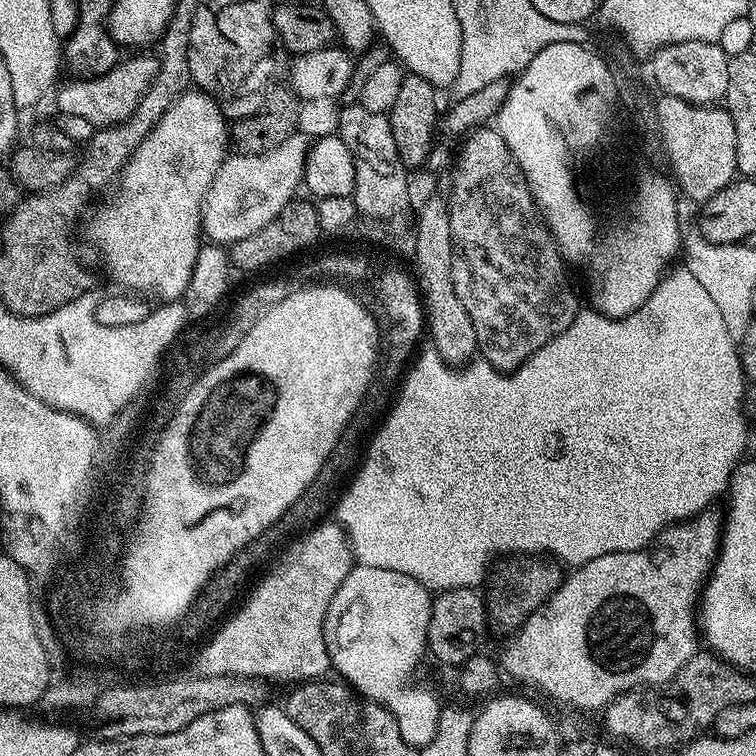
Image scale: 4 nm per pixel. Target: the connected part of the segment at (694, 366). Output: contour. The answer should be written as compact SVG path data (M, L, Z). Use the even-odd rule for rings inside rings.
M676 267L665 275L654 294L650 294L650 298L646 298L646 302L634 310L634 314L612 320L595 310L577 311L574 322L566 331L558 334L522 367L510 373L498 371L482 358L473 359L463 366L453 366L444 363L435 350L421 351L415 357L416 365L414 360L407 369L403 377L404 389L392 413L377 430L368 448L368 457L365 460L363 457L358 471L343 489L334 508L335 519L348 538L355 563L410 574L436 594L449 592L451 588L475 589L480 586L476 584L483 582L484 567L491 560L499 561L519 554L524 558L545 556L564 566L579 566L594 558L602 558L602 554L638 552L641 548L649 547L670 525L691 520L698 513L711 509L715 505L712 503L727 493L732 473L741 463L745 455L744 447L748 444L748 424L744 421L743 408L746 377L740 365L737 345L726 334L722 310L714 306L702 282L698 282L688 268Z

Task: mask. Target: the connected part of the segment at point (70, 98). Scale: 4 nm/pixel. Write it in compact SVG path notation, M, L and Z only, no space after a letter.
M155 55L136 56L133 60L121 59L120 63L114 66L114 70L98 78L89 80L72 78L69 79L69 84L61 83L55 89L54 101L56 100L61 113L79 114L80 117L86 118L86 122L92 124L93 129L109 128L112 124L120 124L124 120L129 120L134 114L142 94L146 94L146 90L154 82L159 65L159 59Z

